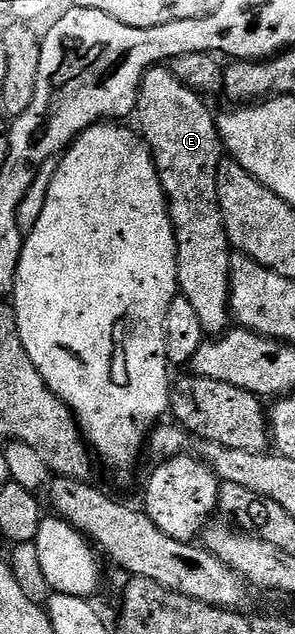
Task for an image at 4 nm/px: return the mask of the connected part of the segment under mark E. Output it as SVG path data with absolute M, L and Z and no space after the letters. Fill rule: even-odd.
M155 67L144 75L138 88L136 117L138 113L137 132L146 143L147 149L154 156L154 166L158 169L158 178L166 196L170 211L170 222L176 239L176 259L178 260L178 292L192 303L196 315L200 318L202 330L207 335L221 335L231 324L230 316L230 258L232 246L218 202L216 175L220 163L224 160L222 137L218 134L215 114L205 105L203 98L192 92L169 67Z

